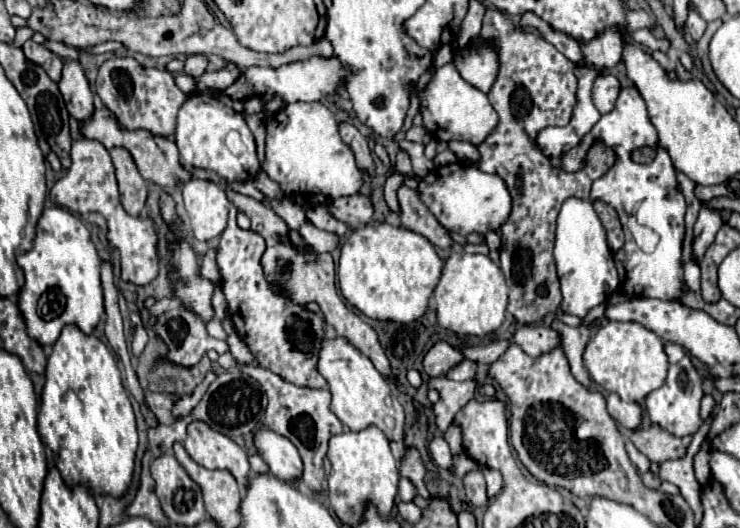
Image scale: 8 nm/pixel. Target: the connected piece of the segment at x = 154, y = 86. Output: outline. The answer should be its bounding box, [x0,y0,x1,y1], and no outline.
[97,58,187,140]

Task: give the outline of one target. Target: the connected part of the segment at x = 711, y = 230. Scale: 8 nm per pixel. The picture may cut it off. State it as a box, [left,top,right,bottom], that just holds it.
[693,206,723,262]

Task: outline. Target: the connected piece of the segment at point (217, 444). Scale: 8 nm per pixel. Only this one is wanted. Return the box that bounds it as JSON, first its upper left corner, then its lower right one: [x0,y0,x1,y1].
[183,422,251,492]

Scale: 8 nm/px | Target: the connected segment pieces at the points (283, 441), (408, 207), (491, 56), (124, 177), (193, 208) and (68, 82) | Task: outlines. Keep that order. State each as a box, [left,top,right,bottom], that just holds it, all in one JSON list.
[[255,428,303,482],[397,186,451,248],[453,40,499,94],[109,148,147,216],[183,178,231,240],[59,60,93,120]]

